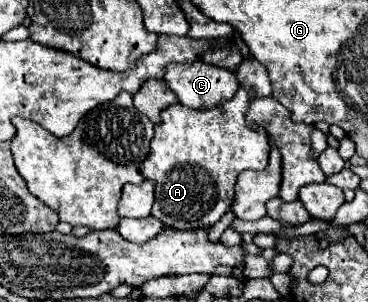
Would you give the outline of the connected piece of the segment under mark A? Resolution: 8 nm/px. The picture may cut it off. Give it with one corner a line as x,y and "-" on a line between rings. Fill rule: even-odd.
240,87
232,101
216,109
196,111
178,103
162,111
162,123
154,127
154,139
142,163
142,173
146,179
156,181
152,215
164,221
164,225
182,231
214,225
232,207
236,177
246,169
266,169
268,137
264,129
252,129
246,121
252,99
252,93

